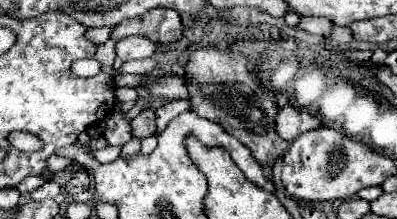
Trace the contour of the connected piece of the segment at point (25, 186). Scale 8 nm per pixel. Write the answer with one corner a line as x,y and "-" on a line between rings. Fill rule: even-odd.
28,176
28,178
24,178
24,180
16,186
16,190
18,190
22,196
28,196
32,190
36,190
38,186
42,186
44,182
46,182
44,176

